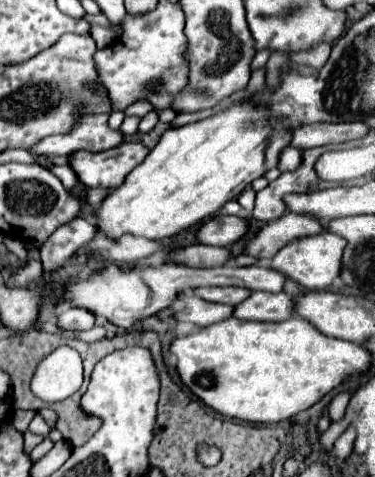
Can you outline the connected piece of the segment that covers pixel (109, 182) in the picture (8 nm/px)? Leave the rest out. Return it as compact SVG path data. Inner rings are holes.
M138 141L120 143L108 151L74 151L68 155L68 165L86 187L116 189L124 183L126 175L138 167L148 149Z

